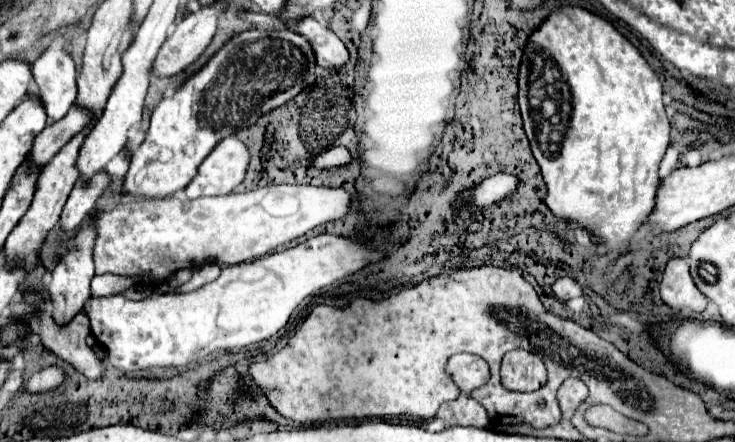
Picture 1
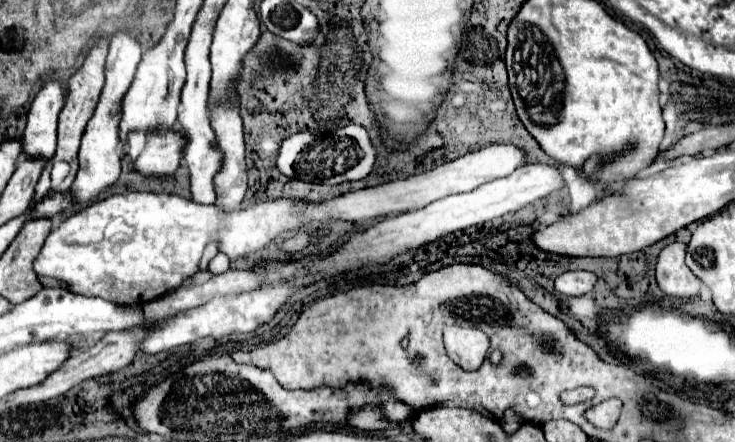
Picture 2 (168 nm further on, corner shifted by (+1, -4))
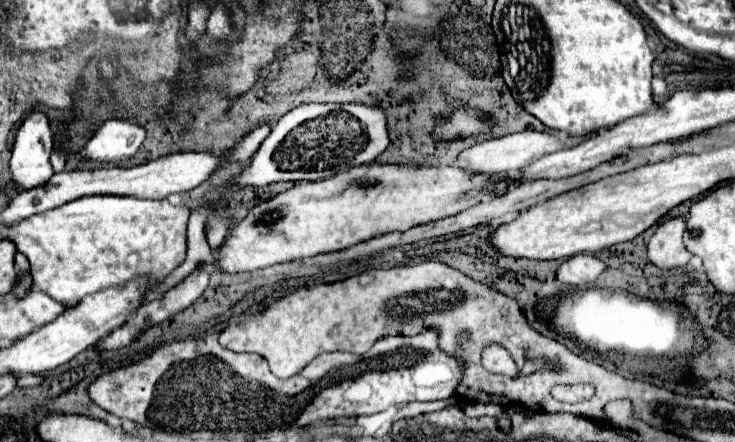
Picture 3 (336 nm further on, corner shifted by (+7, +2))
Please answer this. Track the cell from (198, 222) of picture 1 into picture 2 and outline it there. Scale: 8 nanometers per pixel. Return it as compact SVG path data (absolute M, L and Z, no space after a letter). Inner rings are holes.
M487 145L421 175L349 191L321 203L277 197L235 211L225 211L219 205L201 205L179 195L111 195L83 207L69 219L55 225L39 251L39 257L35 259L35 271L45 277L67 281L69 291L73 293L103 297L105 301L115 301L119 305L141 307L173 291L185 277L193 275L199 269L207 243L217 243L219 251L235 261L267 249L285 233L299 231L309 225L321 225L329 219L365 223L375 217L421 209L437 199L465 193L487 181L509 175L523 163L523 151L513 145Z

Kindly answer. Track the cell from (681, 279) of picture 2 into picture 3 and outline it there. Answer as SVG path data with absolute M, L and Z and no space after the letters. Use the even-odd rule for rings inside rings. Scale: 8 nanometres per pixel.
M673 217L663 221L655 235L649 239L649 261L661 269L681 267L691 259L691 253L683 245L685 221L683 217Z

